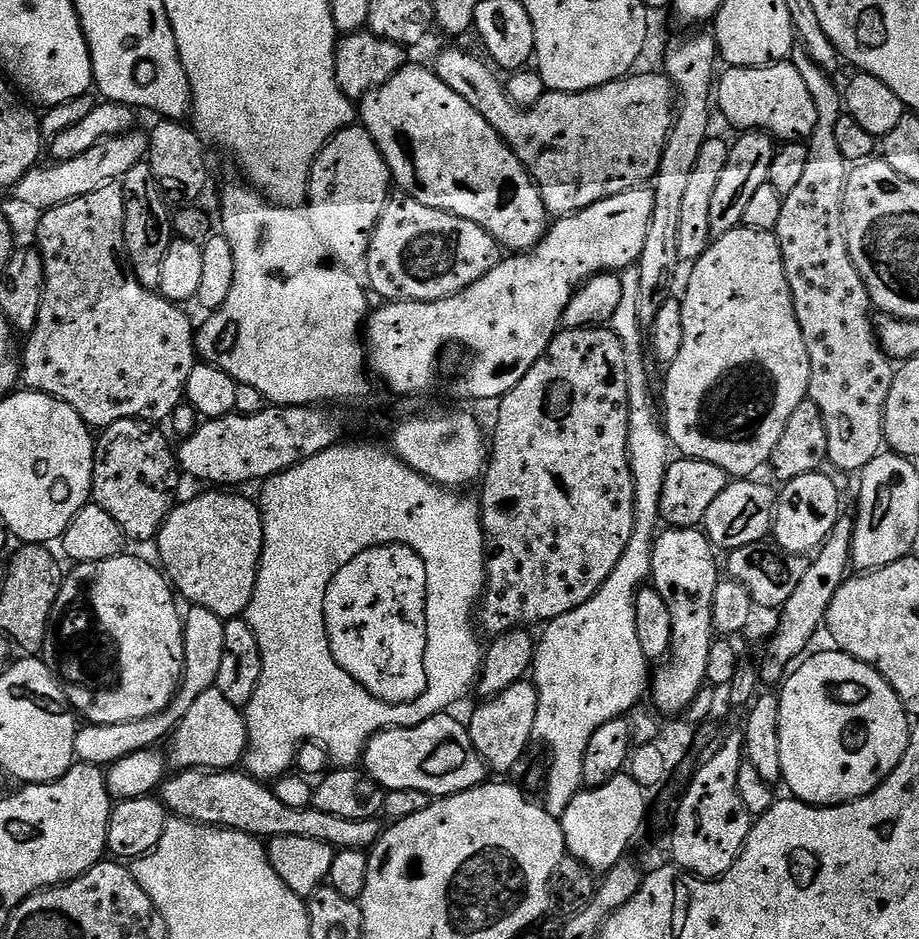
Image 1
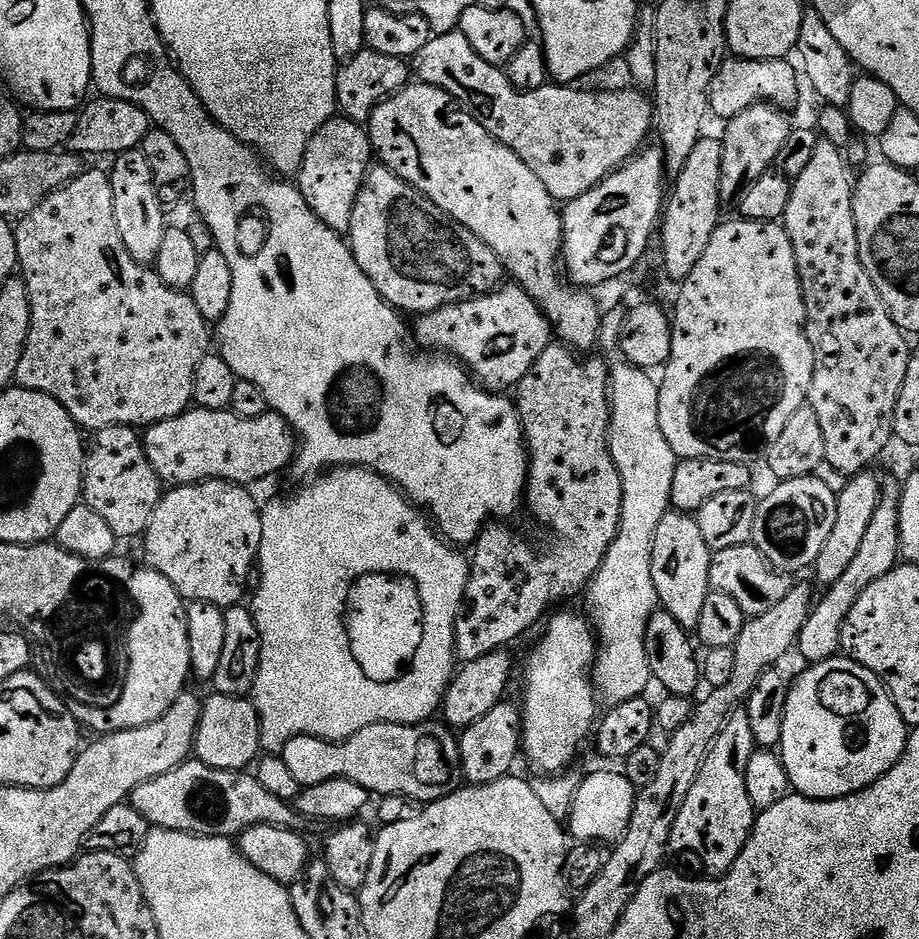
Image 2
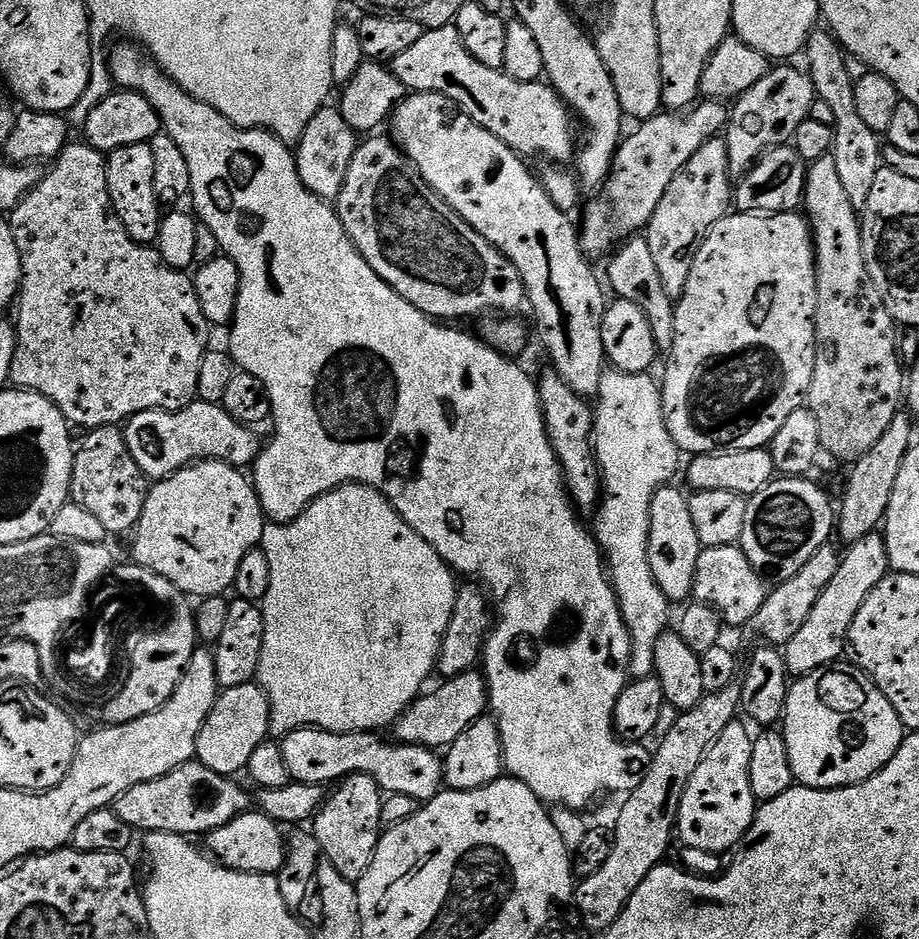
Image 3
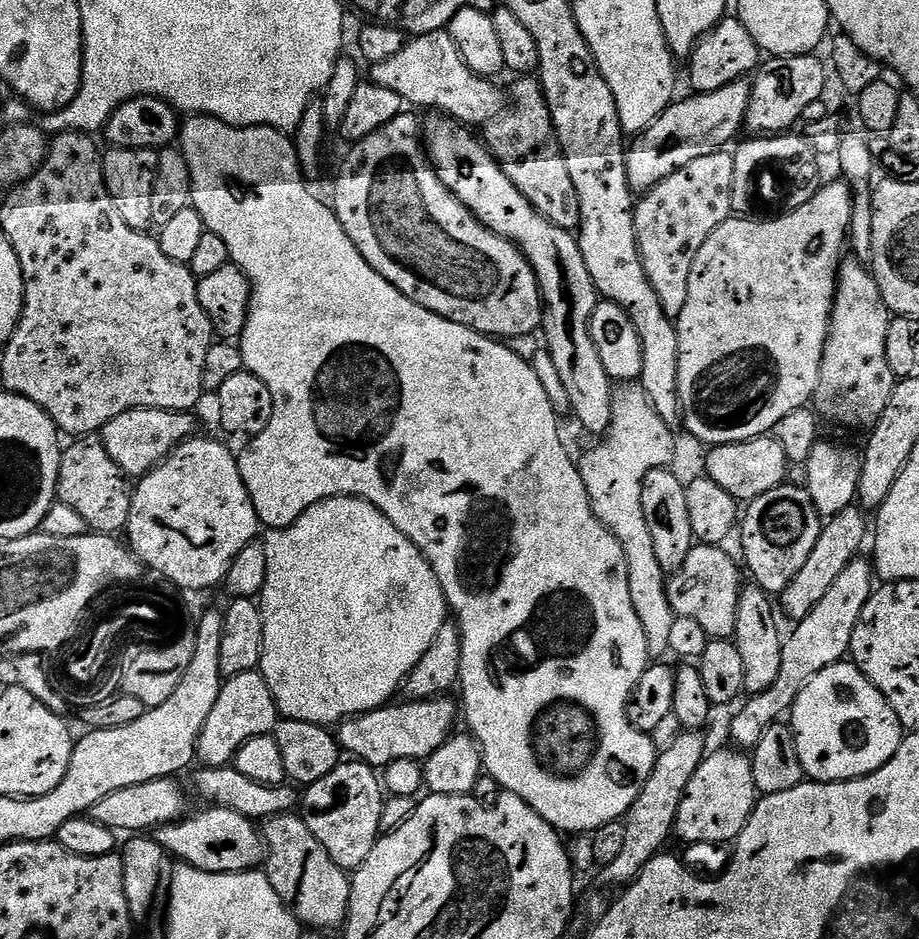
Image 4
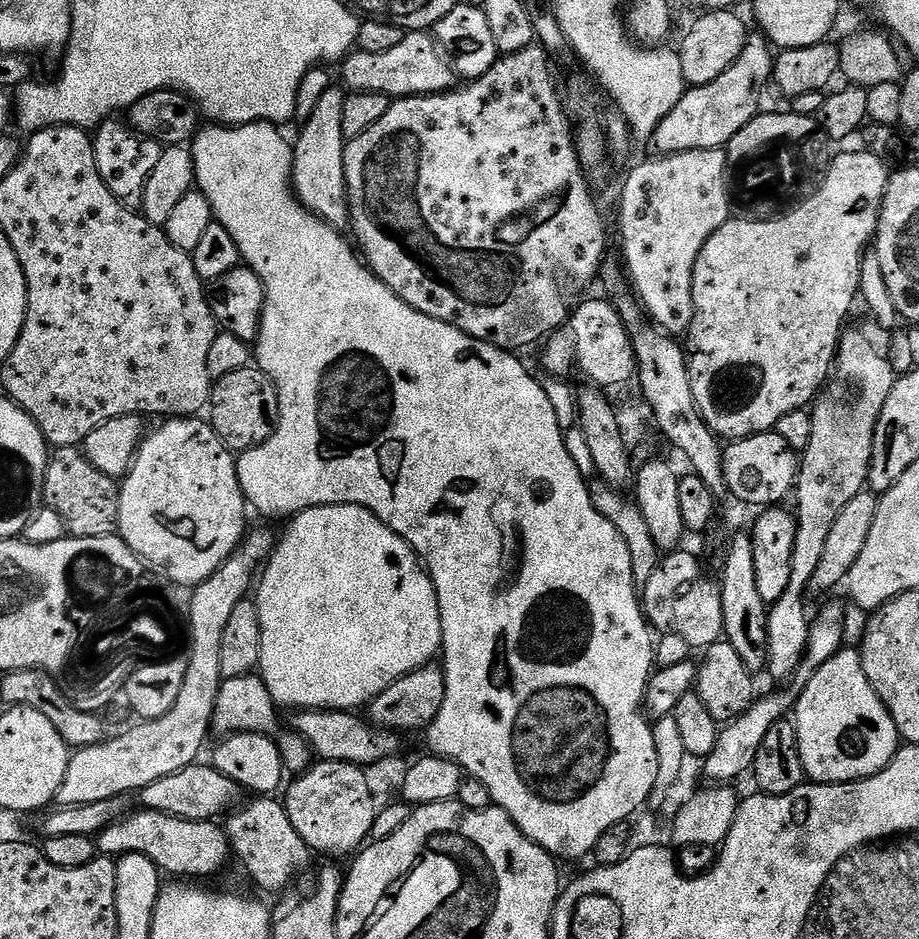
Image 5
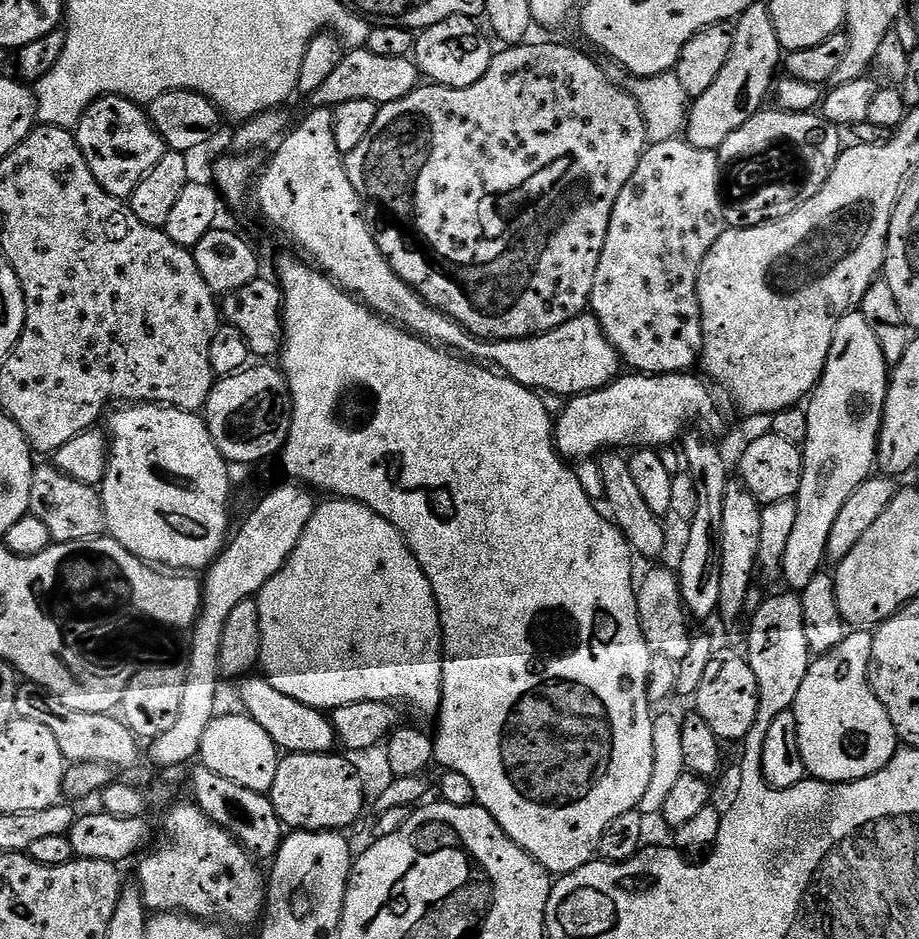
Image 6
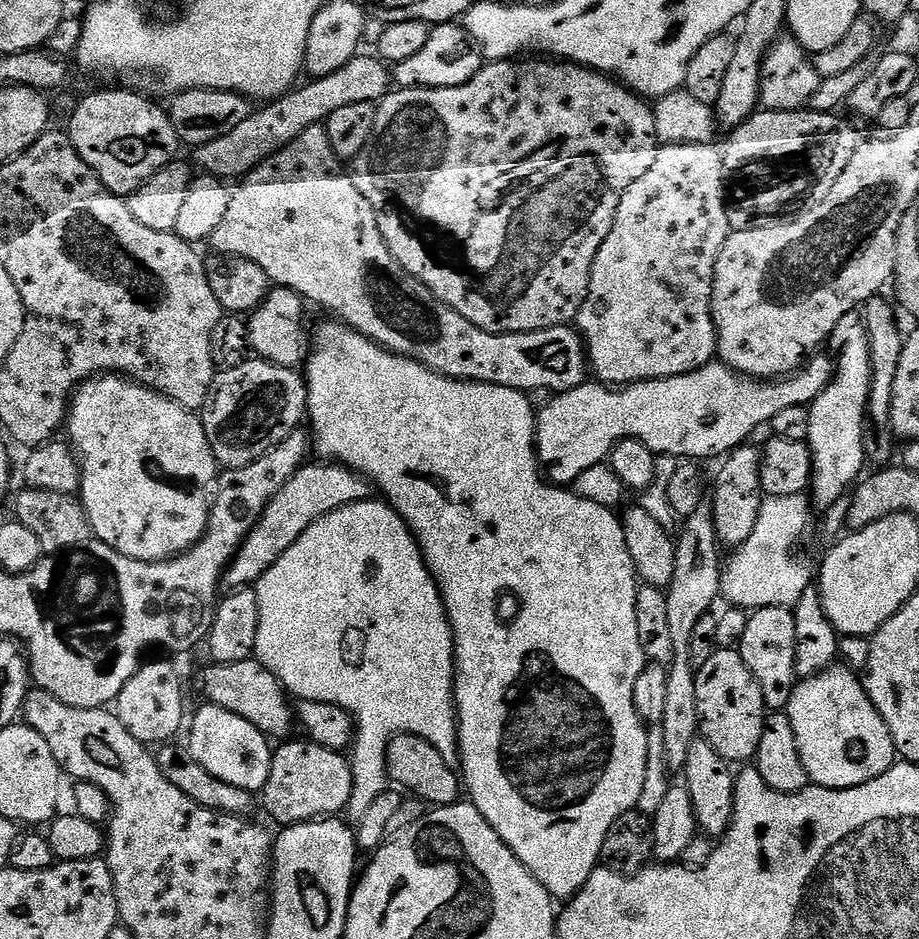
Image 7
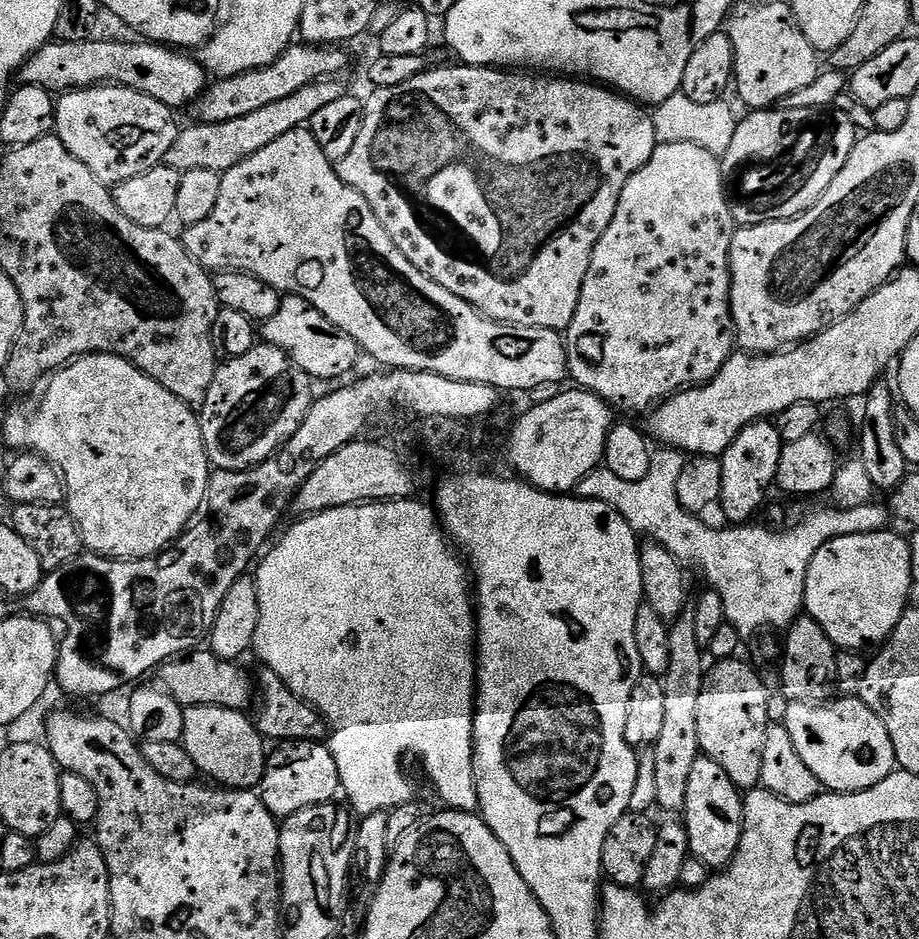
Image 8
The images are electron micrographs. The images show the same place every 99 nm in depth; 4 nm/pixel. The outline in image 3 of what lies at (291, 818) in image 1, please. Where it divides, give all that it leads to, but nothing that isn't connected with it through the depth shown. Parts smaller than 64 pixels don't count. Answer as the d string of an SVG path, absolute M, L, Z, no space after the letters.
M189 762L150 782L130 786L130 790L116 799L114 810L122 822L140 834L165 832L189 838L203 837L249 811L248 792L238 780L215 773L199 762Z

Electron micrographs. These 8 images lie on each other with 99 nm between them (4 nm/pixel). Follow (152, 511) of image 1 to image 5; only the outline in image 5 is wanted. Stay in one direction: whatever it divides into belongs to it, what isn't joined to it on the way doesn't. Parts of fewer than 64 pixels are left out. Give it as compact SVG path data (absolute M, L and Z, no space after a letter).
M79 447L57 448L51 453L44 479L44 498L43 503L58 518L62 518L68 536L78 538L102 538L103 536L113 535L118 528L118 506L120 505L120 484L117 477L102 474L98 466L90 463Z

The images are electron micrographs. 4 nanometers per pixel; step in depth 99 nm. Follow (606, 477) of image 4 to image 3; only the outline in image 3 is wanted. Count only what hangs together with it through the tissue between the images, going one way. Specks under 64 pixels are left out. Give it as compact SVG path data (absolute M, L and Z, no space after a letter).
M613 368L605 369L602 382L596 396L596 409L593 417L593 443L596 463L600 465L602 481L602 499L598 505L600 521L594 527L594 535L606 557L606 571L611 579L612 588L620 603L628 633L632 639L633 677L651 676L655 673L654 652L660 635L669 627L668 608L670 601L662 594L662 586L654 582L654 570L650 570L650 506L654 494L669 483L668 480L676 471L681 471L682 453L680 447L670 437L665 424L663 391L659 383L650 374L631 375L629 372Z

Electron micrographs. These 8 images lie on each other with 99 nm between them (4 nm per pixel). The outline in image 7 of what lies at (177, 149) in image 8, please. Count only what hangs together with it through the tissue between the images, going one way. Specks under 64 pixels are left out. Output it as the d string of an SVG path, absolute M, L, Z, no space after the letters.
M358 54L353 60L346 62L342 70L334 70L334 74L309 79L309 84L301 83L283 96L267 101L263 106L257 107L250 114L250 118L246 118L246 122L241 122L226 134L199 145L195 152L197 162L204 167L201 169L207 175L215 176L224 182L243 178L269 156L287 146L291 140L299 138L306 129L327 121L328 116L341 106L350 106L354 102L372 104L383 100L390 91L389 69L385 61L375 55L364 55Z

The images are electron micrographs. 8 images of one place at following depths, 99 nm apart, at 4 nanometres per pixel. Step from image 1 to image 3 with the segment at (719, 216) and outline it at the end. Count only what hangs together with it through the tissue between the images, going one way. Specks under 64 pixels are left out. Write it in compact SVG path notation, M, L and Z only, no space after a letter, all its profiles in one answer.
M788 66L769 67L768 73L731 105L726 139L733 177L743 178L765 152L787 145L794 130L811 117L812 106L818 99L812 77L807 71L784 67Z

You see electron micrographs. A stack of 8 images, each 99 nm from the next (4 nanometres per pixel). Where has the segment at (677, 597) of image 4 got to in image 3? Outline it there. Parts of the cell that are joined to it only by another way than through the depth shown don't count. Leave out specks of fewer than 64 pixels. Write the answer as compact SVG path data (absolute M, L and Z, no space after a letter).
M736 544L704 548L698 558L698 570L692 596L701 604L708 604L720 613L725 625L751 625L754 614L768 597L770 588L763 576L750 566L750 558Z

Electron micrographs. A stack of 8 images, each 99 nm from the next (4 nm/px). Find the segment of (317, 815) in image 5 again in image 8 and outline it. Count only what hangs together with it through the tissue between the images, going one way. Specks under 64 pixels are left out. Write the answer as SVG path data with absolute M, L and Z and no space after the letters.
M290 740L277 743L273 748L276 749L267 753L264 776L258 789L266 810L270 810L272 816L287 818L307 808L331 804L337 799L336 795L341 795L338 762L334 762L334 754L327 743Z

